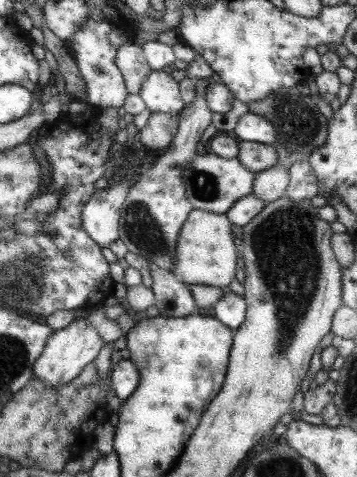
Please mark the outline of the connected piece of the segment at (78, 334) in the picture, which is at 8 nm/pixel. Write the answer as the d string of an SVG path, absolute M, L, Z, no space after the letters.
M86 318L71 319L66 327L52 331L52 335L49 335L43 353L35 359L33 377L40 379L40 383L44 383L46 387L62 387L94 360L103 345L98 333Z

